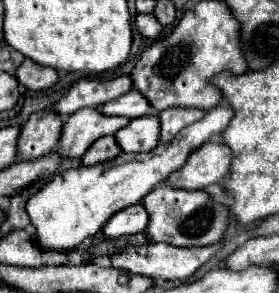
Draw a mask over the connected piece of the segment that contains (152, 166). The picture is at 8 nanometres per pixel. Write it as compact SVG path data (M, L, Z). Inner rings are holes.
M221 104L205 114L203 120L183 128L175 140L169 140L167 144L155 146L151 152L143 154L119 154L111 162L101 162L97 166L81 166L81 168L69 168L61 174L57 174L51 182L47 182L35 196L27 202L27 214L31 218L31 224L37 230L37 242L45 250L73 250L87 238L93 238L107 220L133 204L139 204L147 192L155 190L161 182L165 182L167 176L177 172L183 162L187 162L187 156L209 142L215 136L221 136L227 128L227 124L233 118L233 108L229 104Z

